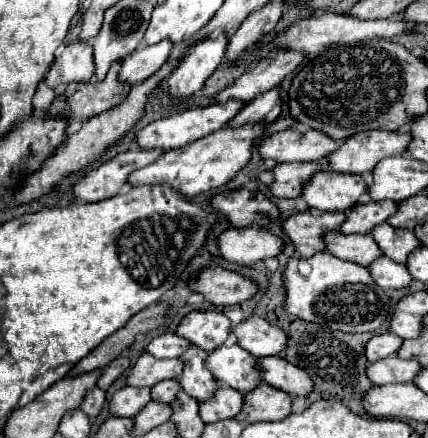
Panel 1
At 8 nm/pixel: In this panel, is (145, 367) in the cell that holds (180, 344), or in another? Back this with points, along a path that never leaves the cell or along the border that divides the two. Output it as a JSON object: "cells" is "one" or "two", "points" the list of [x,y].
{"cells":"two","points":[[145,352],[149,353],[149,355],[152,355],[153,357],[156,357],[157,359],[179,358]]}

